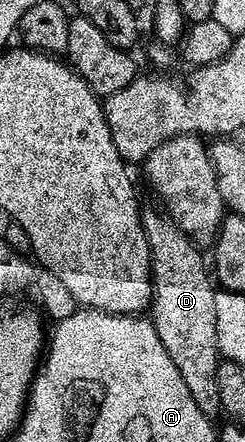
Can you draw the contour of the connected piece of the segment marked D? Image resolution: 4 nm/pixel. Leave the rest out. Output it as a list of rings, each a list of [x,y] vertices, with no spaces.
[[[145,209],[142,221],[152,249],[152,327],[158,332],[158,340],[162,340],[162,348],[166,348],[166,356],[170,356],[174,368],[182,372],[182,380],[186,380],[186,389],[194,396],[194,404],[202,408],[207,418],[215,419],[221,413],[218,368],[222,361],[214,312],[217,287],[210,277],[205,255],[204,258],[200,255],[203,253],[192,239],[177,228],[163,209]]]

